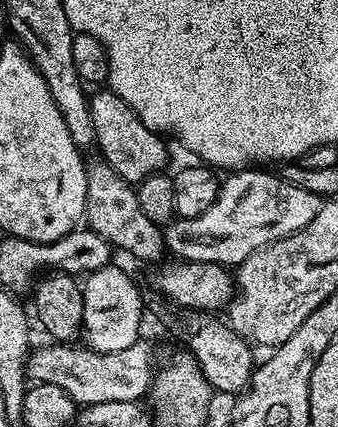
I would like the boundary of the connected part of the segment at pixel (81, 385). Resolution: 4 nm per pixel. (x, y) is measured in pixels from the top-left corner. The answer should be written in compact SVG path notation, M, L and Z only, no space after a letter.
M140 338L124 350L92 352L70 342L46 342L43 348L35 347L26 357L26 375L39 384L60 386L72 398L75 405L89 406L100 402L141 401L154 381L156 363L154 348Z

